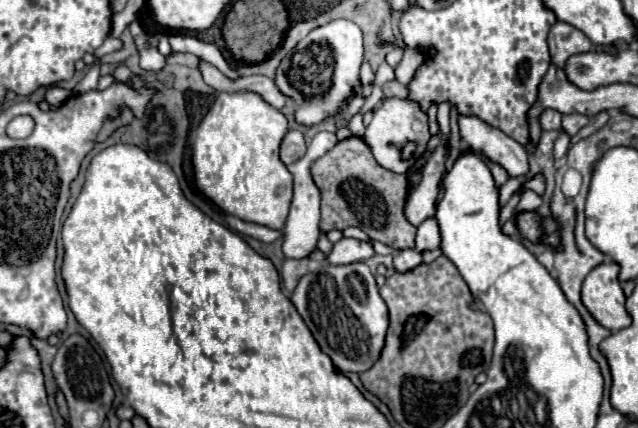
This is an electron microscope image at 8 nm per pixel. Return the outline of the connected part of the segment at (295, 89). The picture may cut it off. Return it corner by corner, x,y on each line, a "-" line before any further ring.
336,19
324,27
310,31
290,51
276,69
276,85
284,95
298,103
296,121
302,125
316,125
328,117
336,117
344,111
352,87
358,83
362,65
362,31
358,25
346,19

